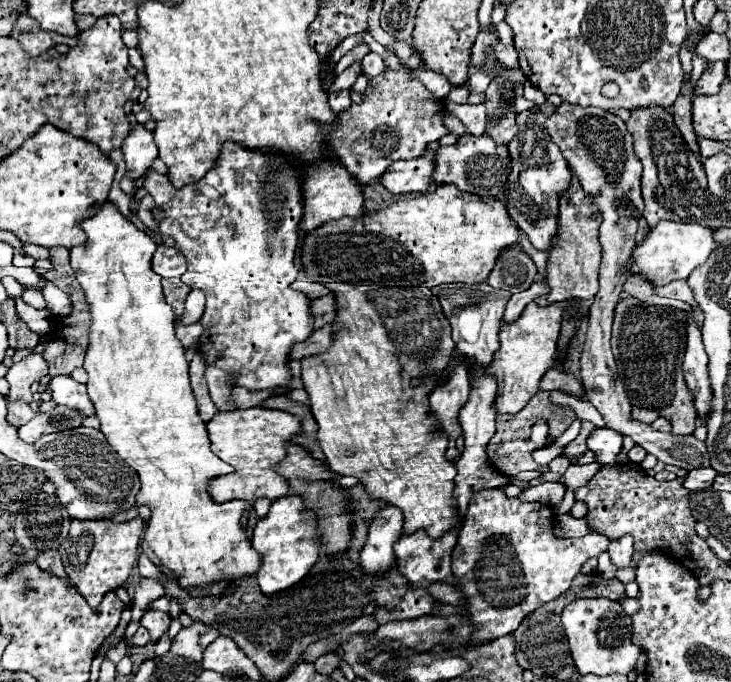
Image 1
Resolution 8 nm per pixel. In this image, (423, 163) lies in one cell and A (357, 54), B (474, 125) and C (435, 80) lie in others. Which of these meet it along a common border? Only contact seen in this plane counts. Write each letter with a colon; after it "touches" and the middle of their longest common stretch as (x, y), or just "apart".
A: apart
B: apart
C: apart

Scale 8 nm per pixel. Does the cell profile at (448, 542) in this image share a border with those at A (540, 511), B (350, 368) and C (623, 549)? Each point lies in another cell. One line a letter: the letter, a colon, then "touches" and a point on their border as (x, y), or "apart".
A: touches (450, 559)
B: touches (429, 534)
C: apart

